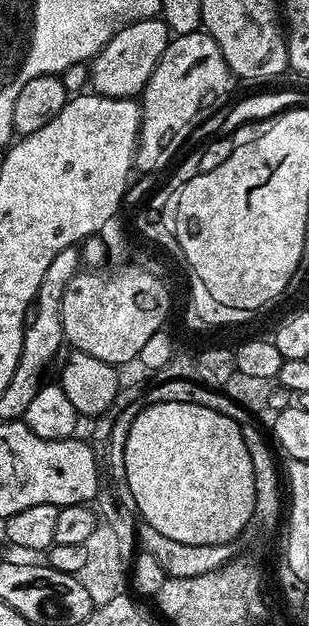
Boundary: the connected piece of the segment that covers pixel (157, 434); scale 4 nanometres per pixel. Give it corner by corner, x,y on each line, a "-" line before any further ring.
154,402
146,407
146,410
141,410
134,416
133,423
124,431
126,448
123,482
124,485
125,483
129,485
129,494
133,497
131,502
140,521
154,529
155,532
183,545
223,545
240,539
245,527
252,519
253,509
256,506
255,473
252,471
251,457
248,456
247,447
244,444
242,427
235,424
231,416
217,412
214,408
204,407
203,404

